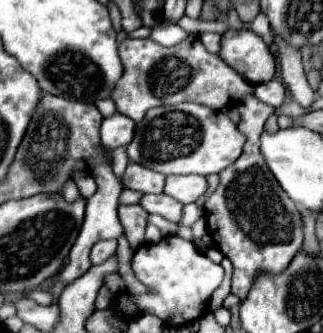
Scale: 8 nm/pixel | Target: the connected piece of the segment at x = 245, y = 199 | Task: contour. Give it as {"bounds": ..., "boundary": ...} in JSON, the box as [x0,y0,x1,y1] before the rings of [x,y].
{"bounds":[206,95,304,301],"boundary":[[[248,95],[238,103],[238,111],[242,117],[238,129],[246,135],[244,151],[236,163],[220,173],[220,185],[206,201],[206,223],[212,241],[234,265],[232,291],[244,301],[258,273],[278,275],[296,257],[304,243],[304,223],[298,205],[284,195],[284,189],[272,179],[272,173],[260,155],[260,133],[266,119],[274,113],[274,107]]]}

